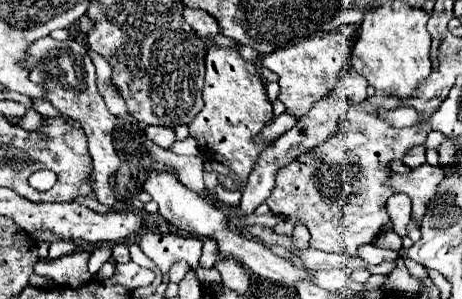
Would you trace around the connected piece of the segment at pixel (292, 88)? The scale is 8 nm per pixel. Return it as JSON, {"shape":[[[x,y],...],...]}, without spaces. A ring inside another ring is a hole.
{"shape":[[[344,25],[322,37],[304,39],[292,47],[282,47],[282,49],[276,49],[270,55],[262,57],[262,65],[280,75],[280,81],[278,81],[280,97],[278,99],[286,105],[286,111],[290,115],[300,119],[302,115],[306,115],[312,109],[314,101],[320,101],[336,87],[338,73],[350,55],[352,37],[354,37],[354,27]]]}

